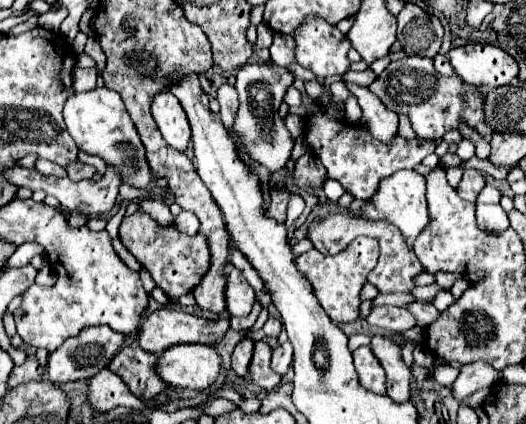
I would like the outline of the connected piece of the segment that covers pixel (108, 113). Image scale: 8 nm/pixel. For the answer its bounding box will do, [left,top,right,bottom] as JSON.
[64,87,152,189]

